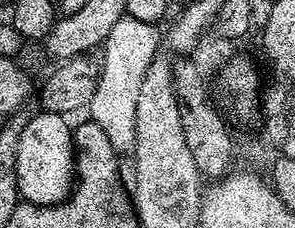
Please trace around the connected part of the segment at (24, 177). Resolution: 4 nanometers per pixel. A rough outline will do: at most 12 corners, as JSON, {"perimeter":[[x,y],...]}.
{"perimeter":[[37,111],[17,146],[28,205],[61,204],[75,174],[66,115]]}

